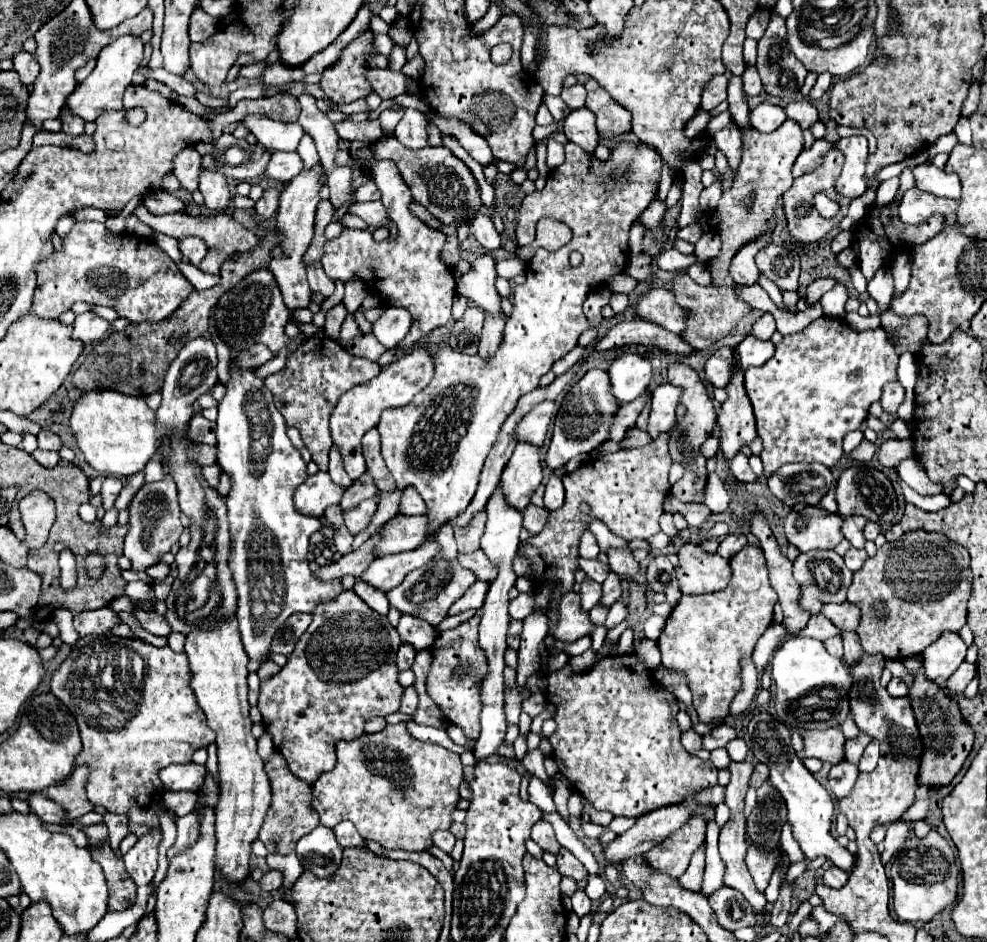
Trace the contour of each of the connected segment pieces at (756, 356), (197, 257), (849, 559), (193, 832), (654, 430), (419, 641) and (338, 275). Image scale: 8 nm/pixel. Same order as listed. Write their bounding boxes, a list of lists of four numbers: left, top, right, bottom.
[[736,336,774,368],[178,236,208,264],[844,548,868,572],[168,812,198,858],[646,384,682,438],[396,614,438,652],[322,142,456,350]]

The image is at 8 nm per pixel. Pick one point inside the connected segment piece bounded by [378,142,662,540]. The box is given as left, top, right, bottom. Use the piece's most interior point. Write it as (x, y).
(438, 443)

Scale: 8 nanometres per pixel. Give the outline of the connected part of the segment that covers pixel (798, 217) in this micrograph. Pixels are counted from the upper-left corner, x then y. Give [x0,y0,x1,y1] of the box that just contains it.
[782,150,850,242]

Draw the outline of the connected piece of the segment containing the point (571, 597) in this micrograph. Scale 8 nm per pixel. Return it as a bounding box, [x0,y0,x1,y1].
[550,592,594,642]

